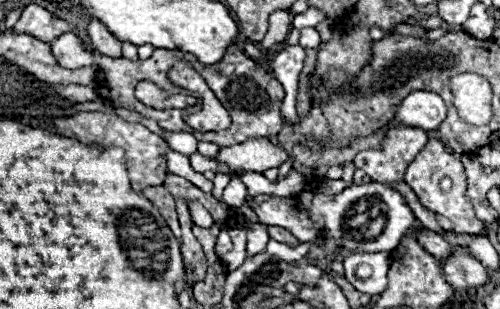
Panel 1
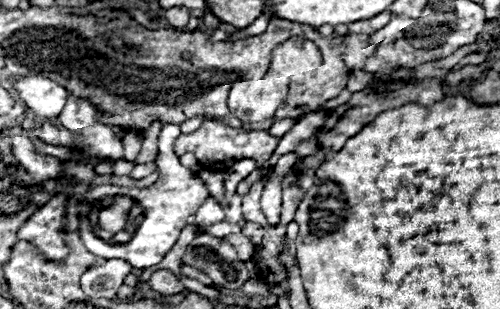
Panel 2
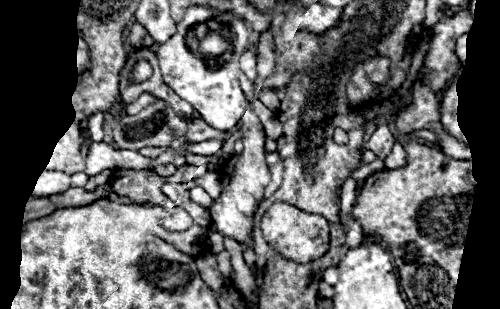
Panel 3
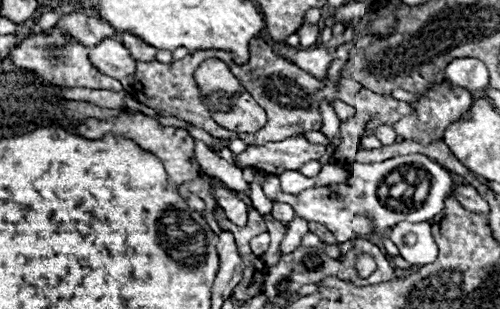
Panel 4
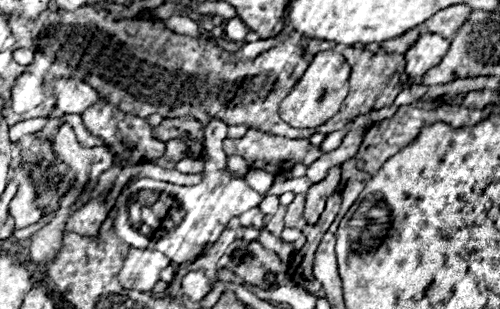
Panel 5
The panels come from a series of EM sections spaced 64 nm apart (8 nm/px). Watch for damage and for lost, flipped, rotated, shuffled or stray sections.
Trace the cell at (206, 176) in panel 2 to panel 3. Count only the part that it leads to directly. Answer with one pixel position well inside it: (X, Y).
(207, 147)

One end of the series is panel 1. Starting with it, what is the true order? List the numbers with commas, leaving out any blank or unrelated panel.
1, 4, 5, 2, 3

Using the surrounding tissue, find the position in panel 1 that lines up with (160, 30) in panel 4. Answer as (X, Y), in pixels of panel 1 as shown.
(130, 27)

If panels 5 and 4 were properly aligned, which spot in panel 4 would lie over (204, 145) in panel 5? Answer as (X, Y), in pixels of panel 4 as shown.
(343, 147)

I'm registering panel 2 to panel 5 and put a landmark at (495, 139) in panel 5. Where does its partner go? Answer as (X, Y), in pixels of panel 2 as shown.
(445, 120)

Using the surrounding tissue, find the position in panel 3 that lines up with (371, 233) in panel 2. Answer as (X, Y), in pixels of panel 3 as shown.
(121, 305)

